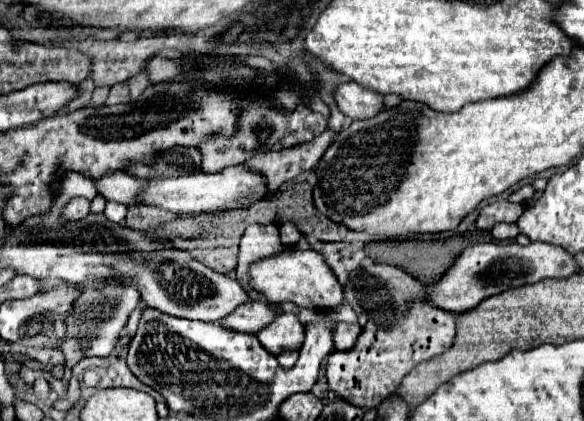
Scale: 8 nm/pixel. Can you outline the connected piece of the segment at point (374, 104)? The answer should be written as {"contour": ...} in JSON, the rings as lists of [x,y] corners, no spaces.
{"contour":[[[354,81],[342,83],[336,89],[334,97],[340,111],[352,119],[370,119],[384,109],[384,97]]]}

